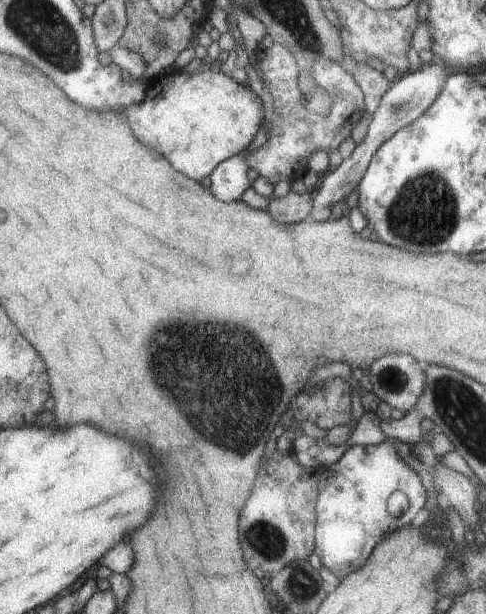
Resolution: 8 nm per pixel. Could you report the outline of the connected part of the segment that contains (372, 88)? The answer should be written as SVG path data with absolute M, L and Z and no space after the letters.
M344 56L337 63L341 69L345 69L353 77L353 81L363 93L366 112L372 115L377 109L383 93L387 92L391 84L387 82L383 73L375 71L373 66L370 66L367 62L356 63L349 57Z

